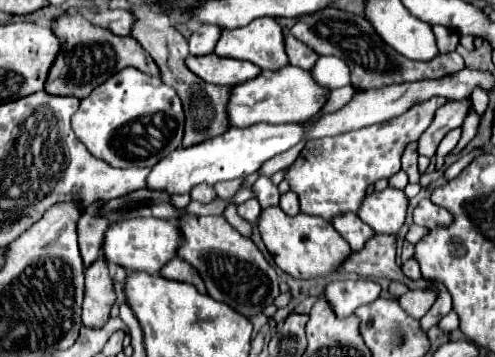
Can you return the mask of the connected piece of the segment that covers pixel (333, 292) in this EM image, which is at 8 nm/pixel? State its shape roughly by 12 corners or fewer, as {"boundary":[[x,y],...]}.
{"boundary":[[369,279],[331,281],[323,297],[339,319],[373,303],[381,287]]}

